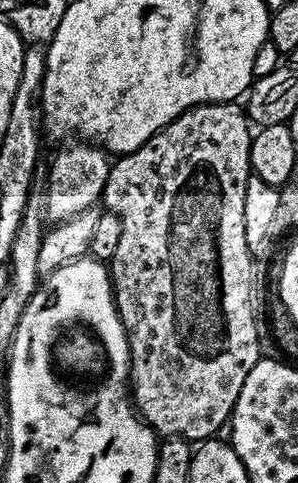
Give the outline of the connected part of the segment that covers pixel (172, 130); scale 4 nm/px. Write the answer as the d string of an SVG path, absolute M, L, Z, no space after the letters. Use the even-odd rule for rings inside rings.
M236 101L207 102L203 106L190 106L174 122L168 122L157 134L152 134L135 152L120 155L110 165L103 195L103 206L108 213L121 218L123 233L119 236L119 248L111 263L113 299L121 317L121 323L129 335L129 384L131 401L141 419L162 439L184 438L197 444L214 437L217 429L228 423L235 400L239 400L239 388L247 380L247 372L255 368L262 358L261 342L257 339L257 318L253 315L253 262L254 254L247 248L247 228L243 228L243 204L245 186L251 177L249 144L251 123L246 111L237 107Z

